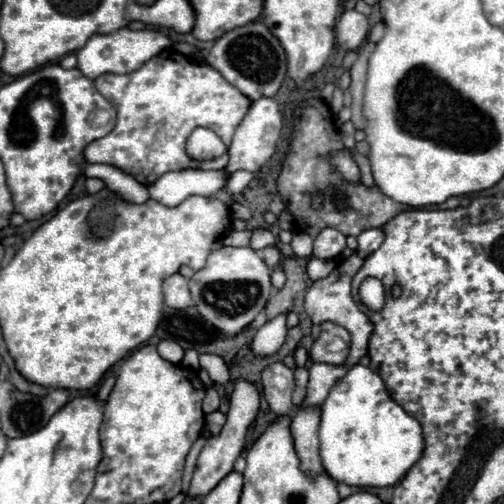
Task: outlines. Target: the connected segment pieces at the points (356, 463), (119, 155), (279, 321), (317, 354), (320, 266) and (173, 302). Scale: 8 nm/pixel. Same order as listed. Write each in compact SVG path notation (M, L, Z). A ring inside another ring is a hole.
M354 364L348 370L348 374L332 386L326 402L322 404L322 420L320 420L320 458L332 480L358 488L392 486L400 482L408 472L408 468L412 468L412 464L420 460L422 450L424 450L424 436L418 420L412 418L408 412L404 412L404 408L390 398L384 380L368 366Z
M166 48L148 60L142 68L130 74L102 74L94 80L98 92L118 110L116 126L110 134L90 142L84 150L88 162L114 164L126 174L134 176L140 184L156 182L162 174L170 170L202 168L202 170L222 170L228 164L228 154L222 154L208 162L192 160L186 154L186 140L190 132L198 126L214 130L226 146L230 146L234 130L244 120L250 100L232 84L216 72L210 64L196 62L190 56ZM158 128L166 130L166 144L154 146L154 134Z
M286 314L272 318L256 332L254 342L252 342L252 352L258 356L268 356L268 354L278 352L286 340L286 332L288 332Z
M324 322L320 338L314 342L314 346L310 350L310 360L342 366L348 358L348 352L350 352L348 330L334 322Z
M310 258L308 266L306 266L310 280L322 280L322 278L326 278L334 268L336 268L336 262L334 262L334 260L318 260L318 258Z
M172 274L164 280L164 304L174 310L182 310L194 304L188 290L188 280L184 276Z

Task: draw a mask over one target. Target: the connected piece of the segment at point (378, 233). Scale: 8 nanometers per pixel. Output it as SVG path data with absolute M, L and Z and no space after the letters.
M372 228L372 230L364 230L360 236L358 236L358 248L356 248L356 254L360 258L368 258L376 248L380 248L384 240L384 234L380 228Z

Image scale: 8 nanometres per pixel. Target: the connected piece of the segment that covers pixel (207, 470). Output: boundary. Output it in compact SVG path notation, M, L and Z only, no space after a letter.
M236 382L234 392L230 396L230 412L226 416L226 424L224 424L224 428L218 436L212 436L212 438L206 440L206 444L204 444L200 456L198 456L198 464L196 464L196 472L194 472L188 496L208 494L226 474L232 472L234 460L240 456L240 452L244 448L244 442L246 442L244 438L246 438L248 426L254 422L254 418L258 414L258 408L260 408L260 394L258 394L256 386L248 384L248 382Z

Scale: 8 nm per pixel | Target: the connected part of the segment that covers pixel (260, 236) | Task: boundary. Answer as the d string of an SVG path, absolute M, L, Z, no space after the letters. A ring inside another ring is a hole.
M266 228L252 230L252 248L268 248L268 246L278 246L272 232Z

